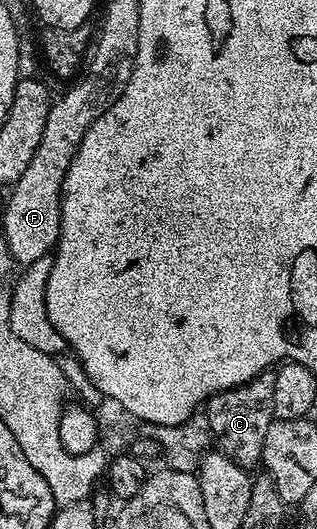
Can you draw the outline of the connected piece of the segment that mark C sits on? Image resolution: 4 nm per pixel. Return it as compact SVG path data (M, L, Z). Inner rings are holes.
M267 372L259 374L251 382L245 382L243 386L222 390L219 394L206 399L204 410L210 420L213 441L217 449L227 454L237 466L251 468L250 466L257 467L261 463L268 428L276 420L274 416L275 392L274 374Z

